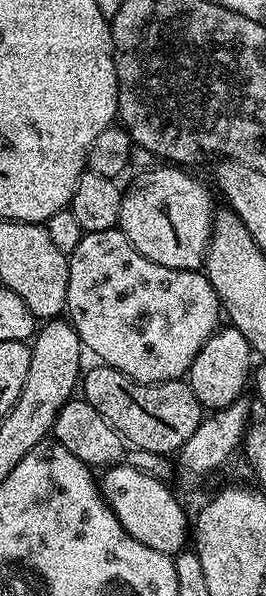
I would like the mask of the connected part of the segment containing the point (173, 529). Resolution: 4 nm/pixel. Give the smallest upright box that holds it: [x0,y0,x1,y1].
[99,465,190,556]

